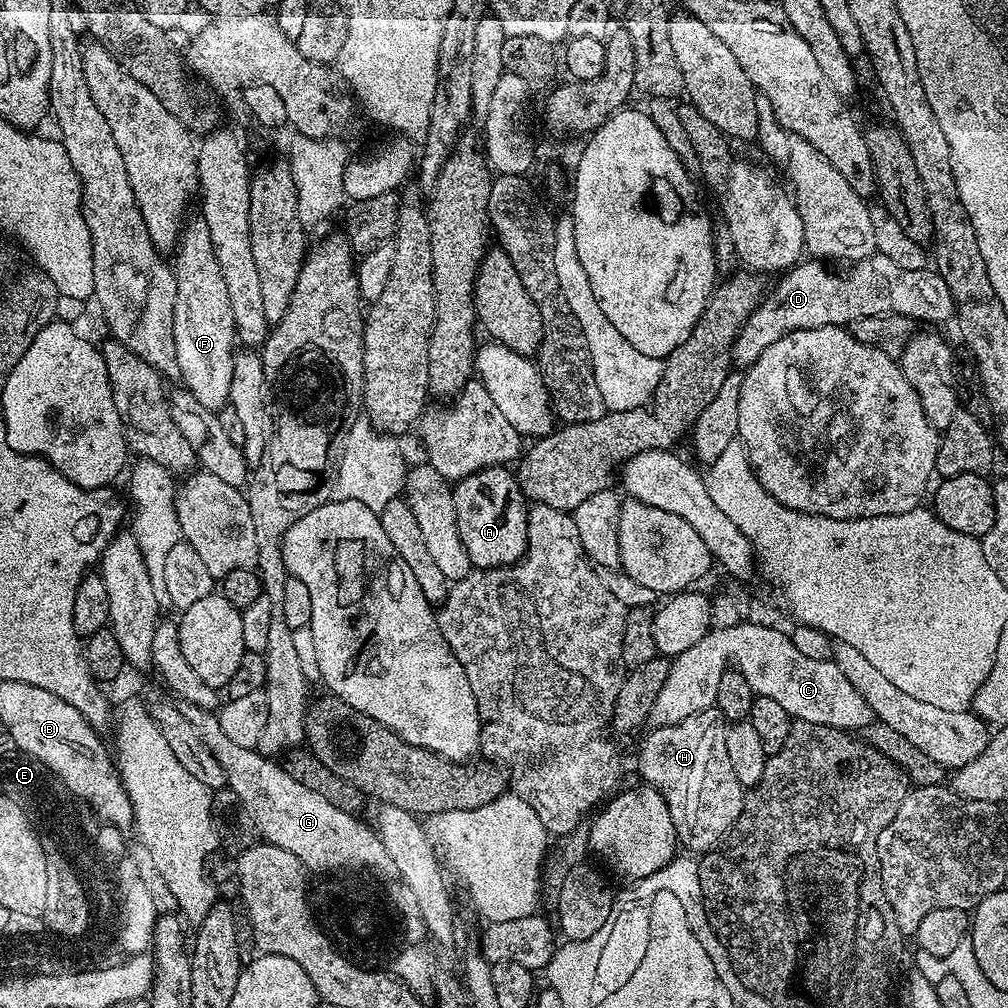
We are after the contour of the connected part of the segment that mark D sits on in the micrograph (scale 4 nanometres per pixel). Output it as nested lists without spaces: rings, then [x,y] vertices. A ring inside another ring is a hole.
[[[873,254],[867,256],[865,260],[855,261],[852,268],[845,276],[839,276],[836,272],[831,272],[831,267],[820,262],[808,262],[812,264],[797,263],[787,269],[779,277],[776,285],[771,285],[770,291],[761,300],[760,305],[746,318],[742,326],[740,336],[732,347],[732,363],[737,369],[747,370],[755,360],[760,357],[762,350],[766,346],[774,346],[778,338],[782,338],[787,332],[802,330],[803,328],[817,328],[818,326],[850,326],[858,318],[866,318],[870,314],[902,314],[909,316],[914,322],[925,320],[925,325],[940,326],[943,320],[953,319],[956,307],[954,298],[950,298],[950,286],[942,282],[942,278],[934,270],[927,267],[922,270],[902,270],[895,262],[890,262],[890,258]]]

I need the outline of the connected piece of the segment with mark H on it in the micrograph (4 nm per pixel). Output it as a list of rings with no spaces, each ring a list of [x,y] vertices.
[[[715,706],[702,710],[677,724],[653,727],[652,733],[640,744],[640,776],[645,785],[657,788],[674,818],[677,841],[689,853],[703,854],[719,845],[744,809],[746,790],[738,782],[726,754],[726,721]]]

